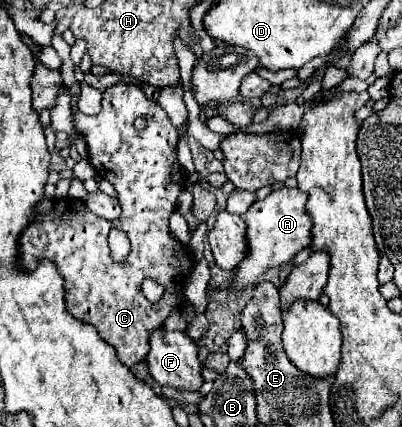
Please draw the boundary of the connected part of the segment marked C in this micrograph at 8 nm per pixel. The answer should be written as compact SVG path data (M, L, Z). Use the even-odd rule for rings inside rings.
M125 82L111 86L111 100L105 100L105 112L101 112L99 116L85 116L77 112L73 122L79 134L87 140L87 156L91 166L101 178L109 180L117 190L117 200L121 204L121 216L117 224L119 224L119 230L127 234L131 242L131 252L125 258L125 262L115 262L111 258L111 250L107 244L109 230L115 224L95 216L87 208L65 208L65 198L59 198L53 202L55 208L51 212L35 216L33 222L23 230L23 236L19 236L17 262L19 262L19 268L23 268L25 272L33 272L41 260L51 260L57 266L57 272L63 276L67 312L75 316L77 320L95 326L99 336L115 348L119 362L131 368L137 362L145 362L147 352L151 348L149 346L151 334L165 324L167 316L173 310L181 310L185 306L185 296L181 288L177 288L177 284L183 286L183 282L195 268L195 258L189 256L191 248L175 240L169 230L169 218L175 212L177 198L187 182L187 174L177 162L179 132L169 122L169 116L161 110L157 102L147 100L139 86L125 84ZM137 116L143 116L147 120L143 130L137 130L133 126L133 120ZM145 278L153 278L157 284L165 288L163 298L155 304L151 304L141 292L141 282Z

